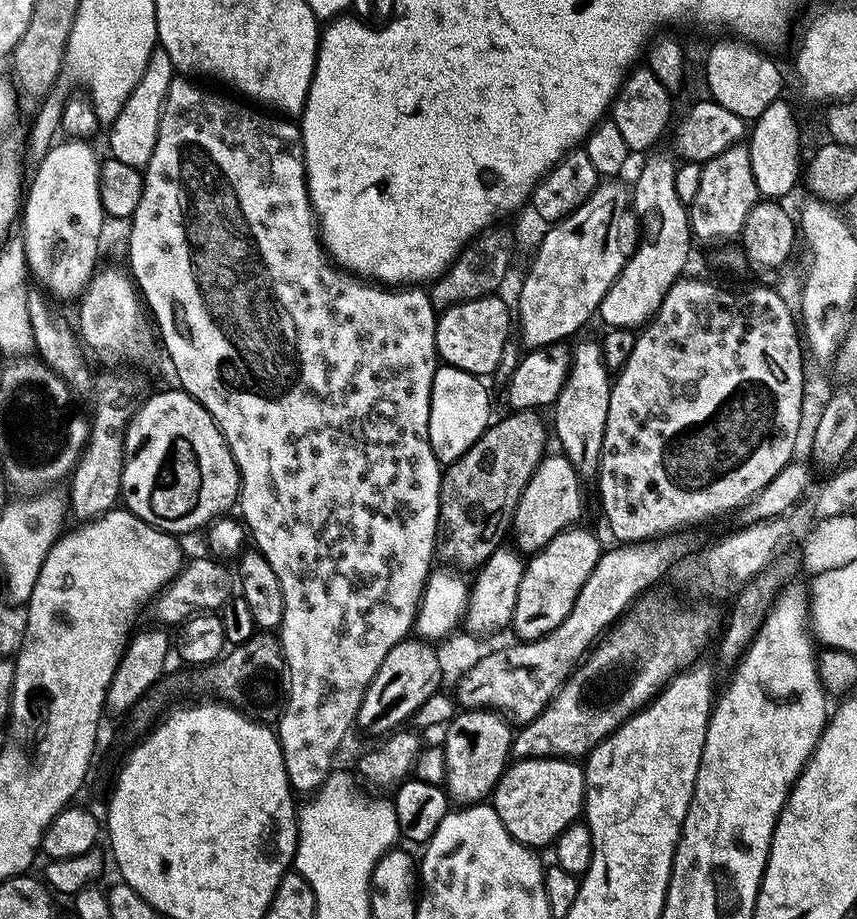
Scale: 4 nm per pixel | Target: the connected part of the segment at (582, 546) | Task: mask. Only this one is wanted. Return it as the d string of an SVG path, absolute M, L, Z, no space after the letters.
M584 526L569 528L535 553L527 561L522 586L518 590L518 606L512 619L515 635L521 641L529 642L559 633L563 629L560 627L573 619L578 594L582 594L582 586L590 582L590 574L594 574L601 555L599 538L587 532Z

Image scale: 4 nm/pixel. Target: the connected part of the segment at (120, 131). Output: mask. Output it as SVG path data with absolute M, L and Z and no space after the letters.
M157 47L153 52L149 66L130 95L122 114L110 124L112 137L108 144L112 147L111 159L126 162L126 166L134 166L141 170L147 169L150 158L154 158L154 146L158 146L158 130L160 129L160 115L164 113L164 103L168 97L169 86L176 79L176 71L172 59L164 48Z

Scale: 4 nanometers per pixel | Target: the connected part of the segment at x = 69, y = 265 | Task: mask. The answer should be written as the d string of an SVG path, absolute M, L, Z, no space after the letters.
M69 139L66 144L60 144L49 151L44 160L39 161L36 177L31 177L30 187L26 192L26 203L22 208L22 237L25 242L25 254L28 259L29 273L34 277L41 289L53 301L79 301L92 283L92 277L98 271L96 263L100 260L100 239L104 236L106 217L102 206L100 193L100 165L99 156L92 144L87 140Z

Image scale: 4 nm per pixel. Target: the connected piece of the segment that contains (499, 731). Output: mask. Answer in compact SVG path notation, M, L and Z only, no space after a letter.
M464 710L447 725L448 737L442 741L445 752L445 774L447 776L446 791L453 801L457 800L460 806L475 806L483 804L495 793L496 787L504 777L506 765L510 760L512 742L514 739L513 725L509 724L503 716L487 710Z

